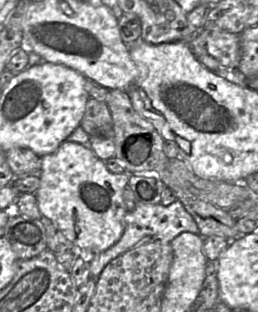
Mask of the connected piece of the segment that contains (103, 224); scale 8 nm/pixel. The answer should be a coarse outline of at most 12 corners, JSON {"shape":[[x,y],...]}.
{"shape":[[67,140],[34,195],[80,251],[123,233],[130,174]]}

